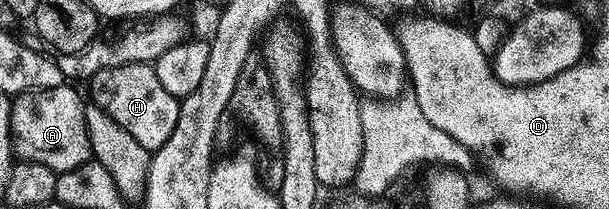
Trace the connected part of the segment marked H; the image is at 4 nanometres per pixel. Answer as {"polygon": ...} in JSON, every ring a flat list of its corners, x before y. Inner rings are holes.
{"polygon":[[131,63,120,65,114,69,99,71,87,82,92,104,99,106,119,127,124,127,133,138,139,142,139,147,156,151,163,147,175,125,179,123,181,101,163,83,159,83,159,75,155,75,153,65,146,63]]}

